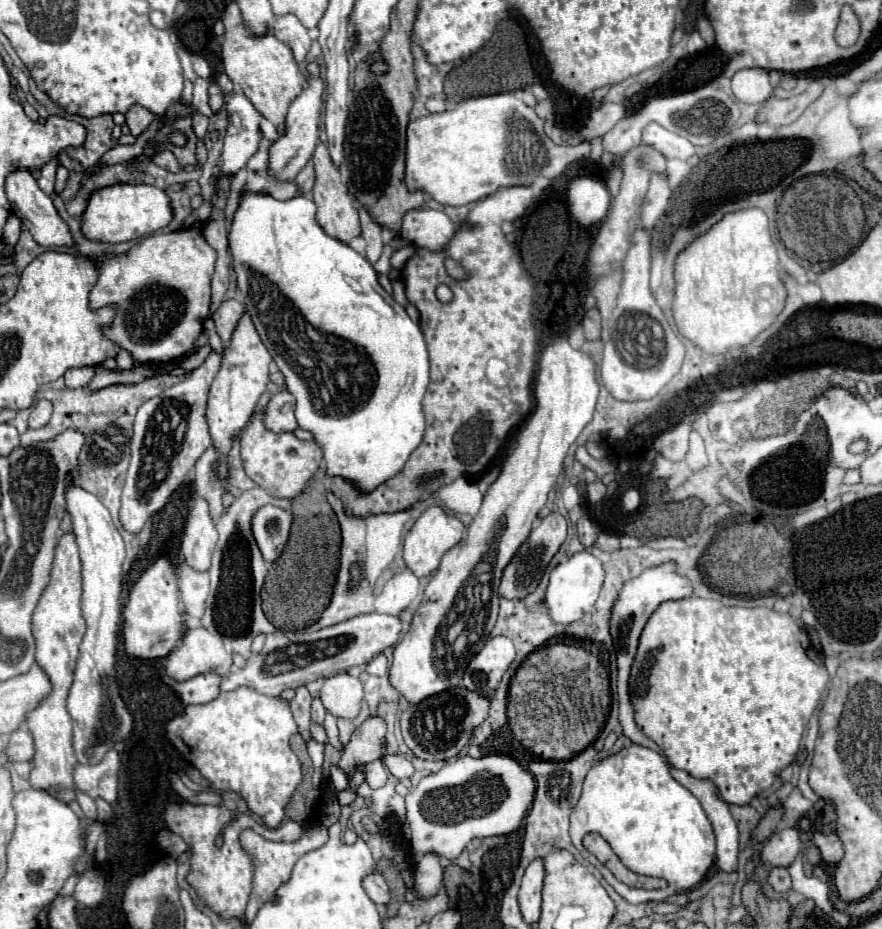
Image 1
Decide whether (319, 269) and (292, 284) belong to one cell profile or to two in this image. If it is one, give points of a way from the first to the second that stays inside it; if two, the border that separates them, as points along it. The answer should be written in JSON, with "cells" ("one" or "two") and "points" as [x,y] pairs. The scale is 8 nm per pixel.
{"cells":"one","points":[[307,284]]}

